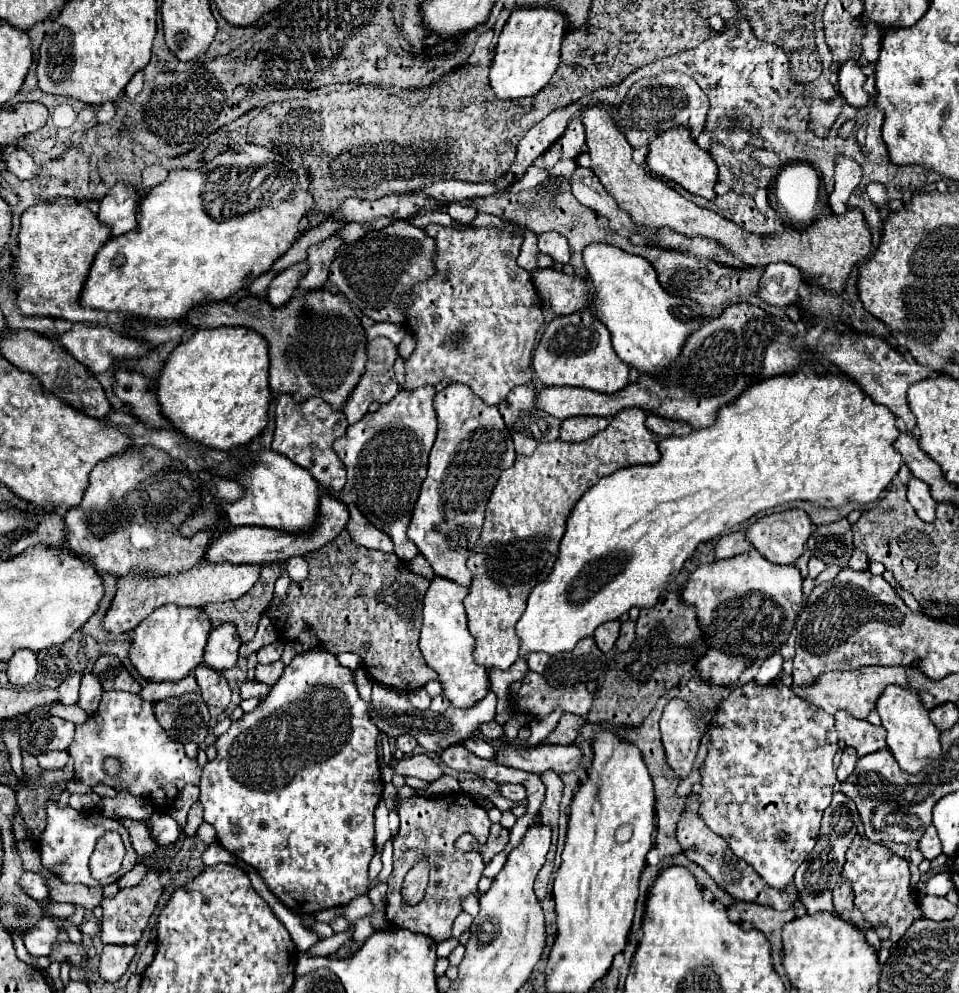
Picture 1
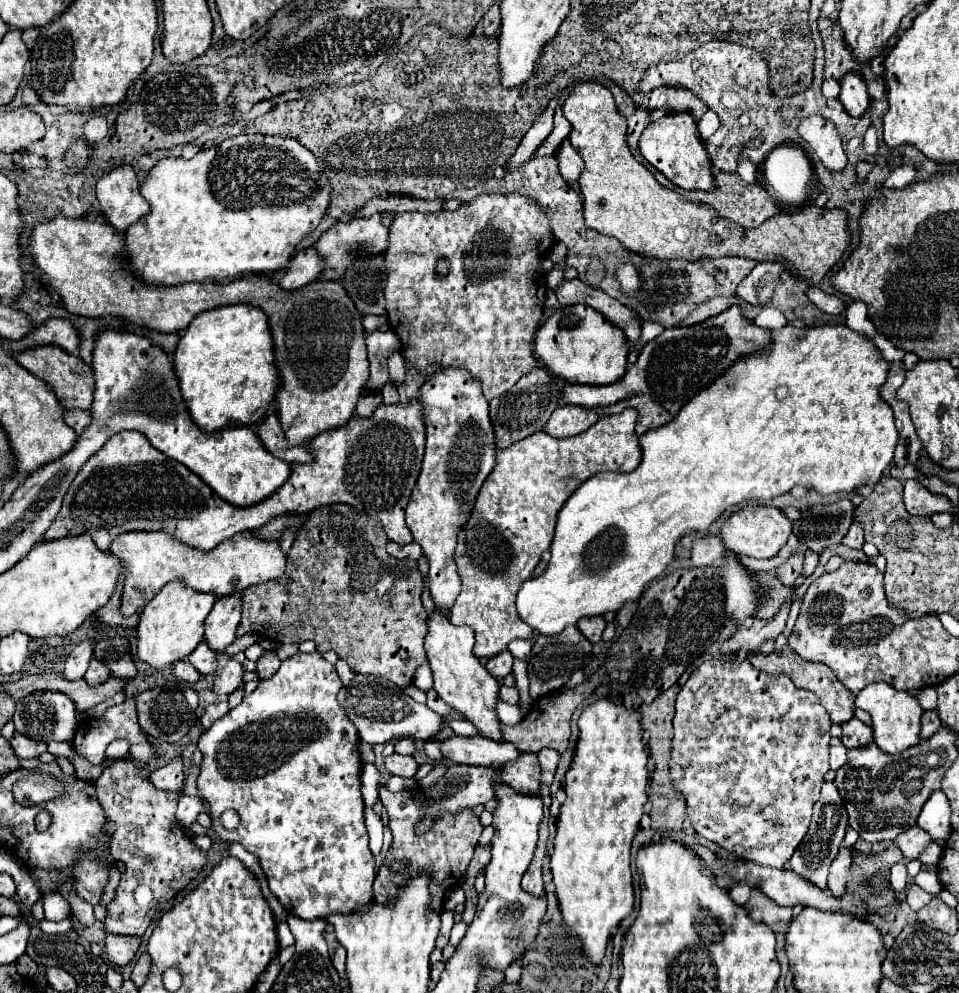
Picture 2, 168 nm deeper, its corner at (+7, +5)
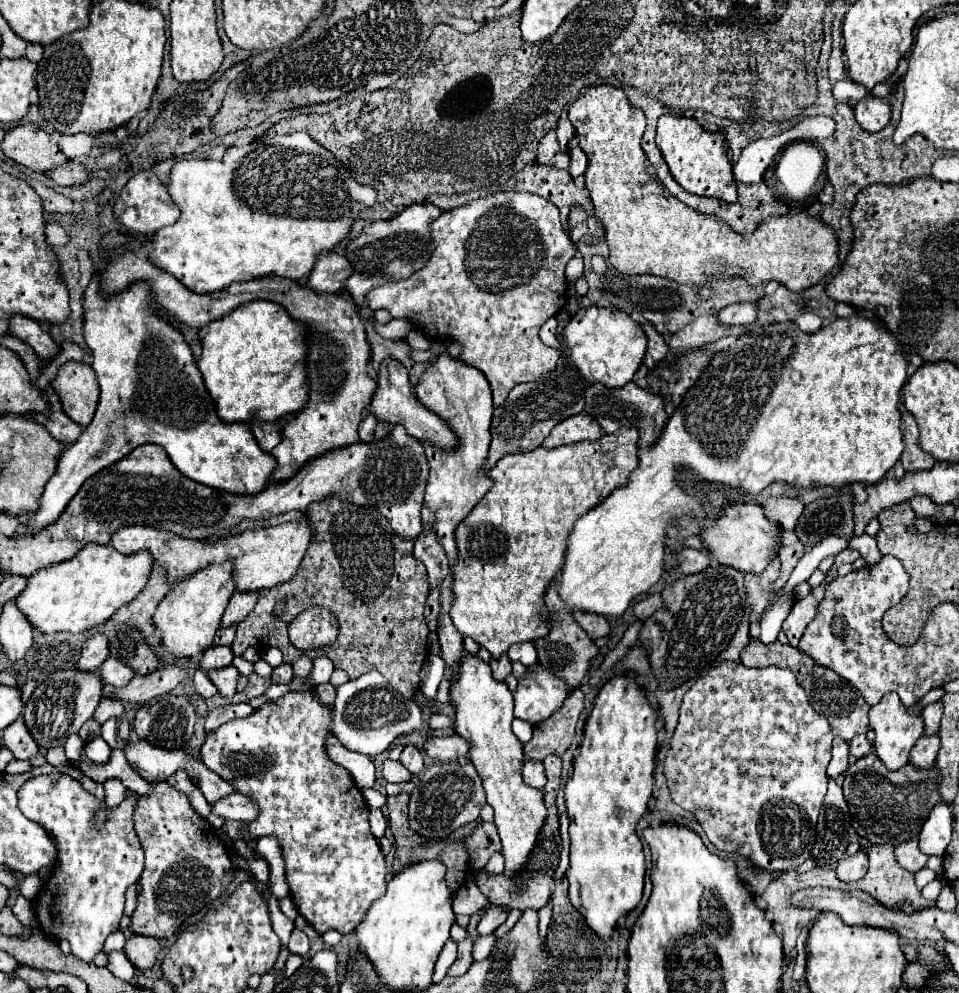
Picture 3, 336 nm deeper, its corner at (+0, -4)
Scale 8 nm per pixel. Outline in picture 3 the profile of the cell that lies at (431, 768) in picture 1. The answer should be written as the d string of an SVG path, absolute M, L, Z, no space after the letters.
M385 760L383 762L383 778L387 782L409 782L411 780L411 772L401 764L401 762L393 762L393 760Z

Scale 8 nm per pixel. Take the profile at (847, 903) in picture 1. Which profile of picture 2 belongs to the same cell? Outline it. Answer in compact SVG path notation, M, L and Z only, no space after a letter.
M842 847L842 851L838 851L838 855L830 867L830 875L828 875L828 889L834 891L834 895L844 895L850 865L852 865L852 847Z

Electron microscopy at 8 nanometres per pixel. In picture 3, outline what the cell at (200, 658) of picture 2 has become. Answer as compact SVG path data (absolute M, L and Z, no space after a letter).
M211 646L209 650L203 652L199 668L209 672L209 670L217 670L217 668L225 668L229 666L233 660L233 652L229 646Z

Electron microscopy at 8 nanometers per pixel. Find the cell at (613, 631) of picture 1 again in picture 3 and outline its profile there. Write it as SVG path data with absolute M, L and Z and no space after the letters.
M577 612L573 614L577 624L589 634L591 640L597 640L597 638L603 638L609 634L609 624L605 620L605 616L593 616L593 614L585 614L585 612Z

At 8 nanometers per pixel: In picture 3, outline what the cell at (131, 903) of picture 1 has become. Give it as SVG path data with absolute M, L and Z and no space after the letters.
M149 782L149 794L147 796L135 796L135 810L133 810L133 822L135 822L135 832L139 836L139 842L145 852L145 870L141 874L141 894L137 896L137 908L131 916L129 932L131 934L141 934L141 936L151 936L151 938L169 938L177 932L177 928L197 910L209 906L215 898L219 898L227 884L233 878L233 864L229 860L229 854L219 840L205 818L201 818L189 804L187 796L173 790L167 782Z

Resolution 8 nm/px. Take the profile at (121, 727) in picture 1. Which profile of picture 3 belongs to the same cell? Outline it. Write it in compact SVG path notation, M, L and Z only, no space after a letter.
M97 736L89 742L85 742L85 756L95 764L105 764L111 756L111 748L101 736Z

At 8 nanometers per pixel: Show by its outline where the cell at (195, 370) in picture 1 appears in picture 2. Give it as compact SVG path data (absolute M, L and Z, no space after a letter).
M236 303L200 313L180 337L174 365L192 419L208 433L228 425L256 425L280 389L268 317L256 305Z

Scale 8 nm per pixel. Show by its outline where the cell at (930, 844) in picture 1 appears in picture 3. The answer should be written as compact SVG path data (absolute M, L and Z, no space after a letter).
M917 838L895 846L895 858L897 858L897 862L899 862L901 868L905 868L905 870L909 870L913 874L917 870L921 870L927 864L927 860L929 860L929 856L925 856L925 854L919 852Z

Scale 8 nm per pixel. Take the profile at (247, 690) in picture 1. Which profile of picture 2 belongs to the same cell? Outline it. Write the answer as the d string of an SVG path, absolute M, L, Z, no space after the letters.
M230 659L224 669L220 669L216 675L214 675L214 691L218 695L230 695L232 691L236 691L242 683L242 665L234 659Z

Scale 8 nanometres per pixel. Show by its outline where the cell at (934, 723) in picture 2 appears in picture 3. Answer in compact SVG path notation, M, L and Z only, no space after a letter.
M939 734L921 736L911 750L909 762L915 764L917 768L929 768L935 764L937 752L939 752Z

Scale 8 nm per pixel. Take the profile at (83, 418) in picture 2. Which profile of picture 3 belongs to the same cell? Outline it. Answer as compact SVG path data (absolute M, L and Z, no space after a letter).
M51 394L47 400L51 404L51 416L45 420L45 428L57 442L67 446L73 444L81 436L83 426L75 424L73 420L69 420L69 416L65 416L65 412L59 408L59 398L55 394Z

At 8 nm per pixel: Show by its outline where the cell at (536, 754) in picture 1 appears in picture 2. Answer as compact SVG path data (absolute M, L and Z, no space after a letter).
M480 735L448 737L440 743L440 751L442 751L444 759L450 759L454 763L482 765L482 767L498 767L508 761L514 761L520 755L512 743L508 743L508 741L496 743L496 741L480 737Z

